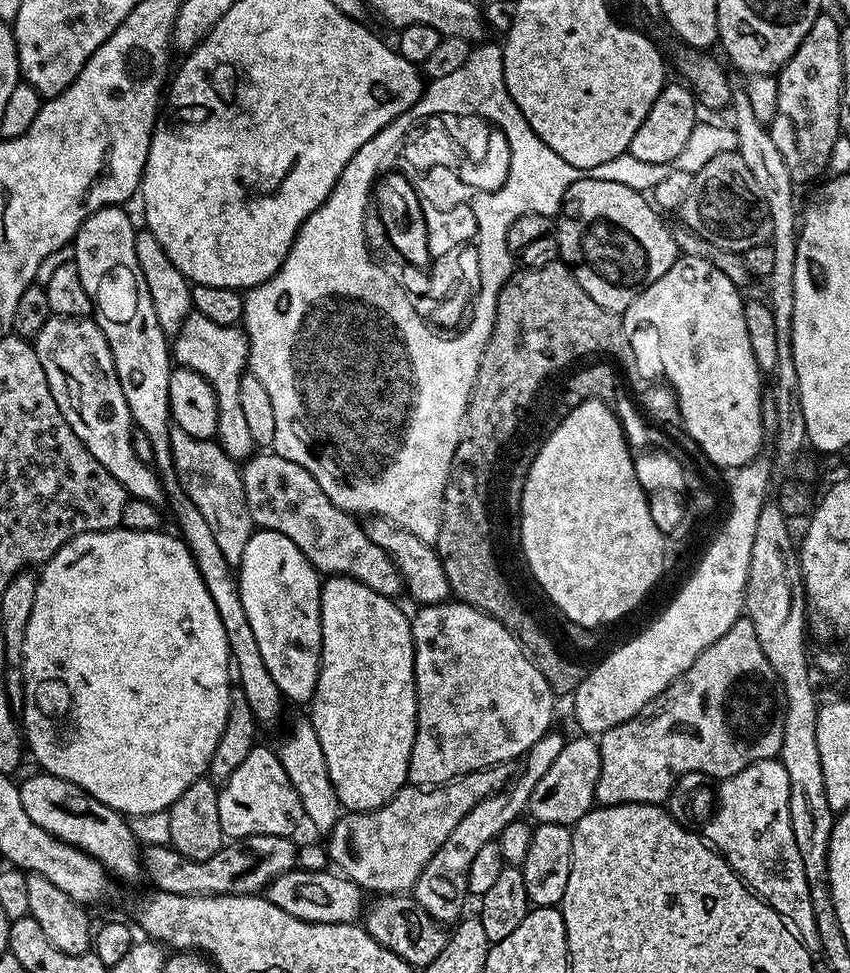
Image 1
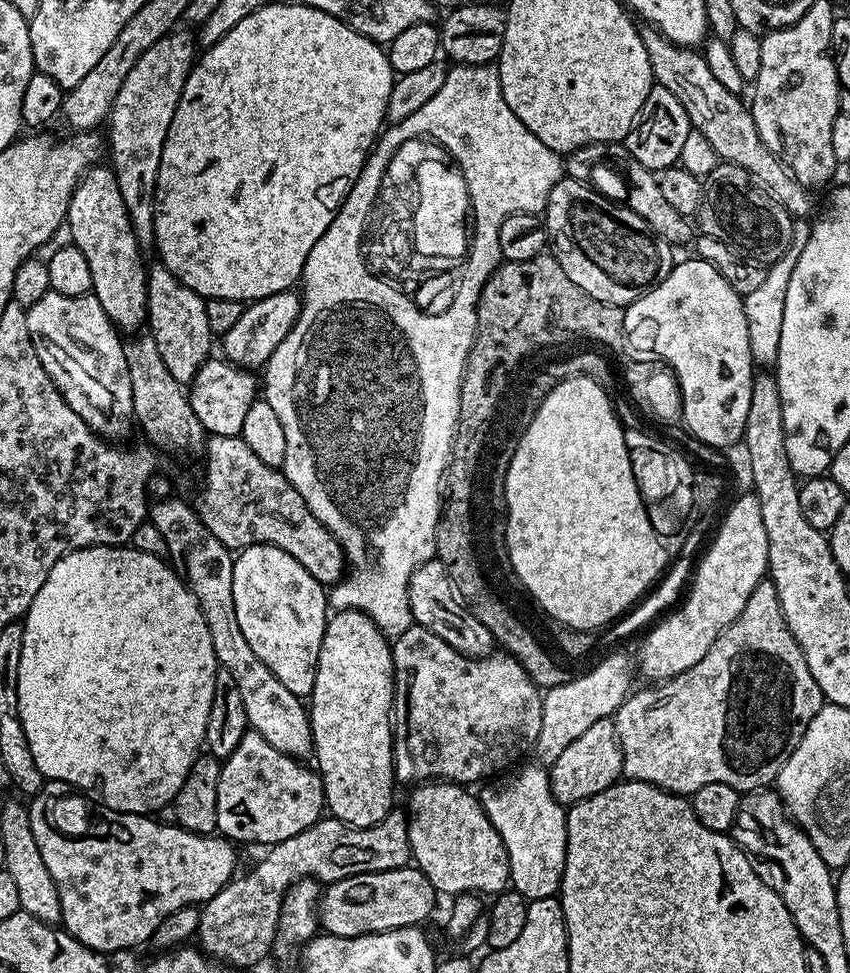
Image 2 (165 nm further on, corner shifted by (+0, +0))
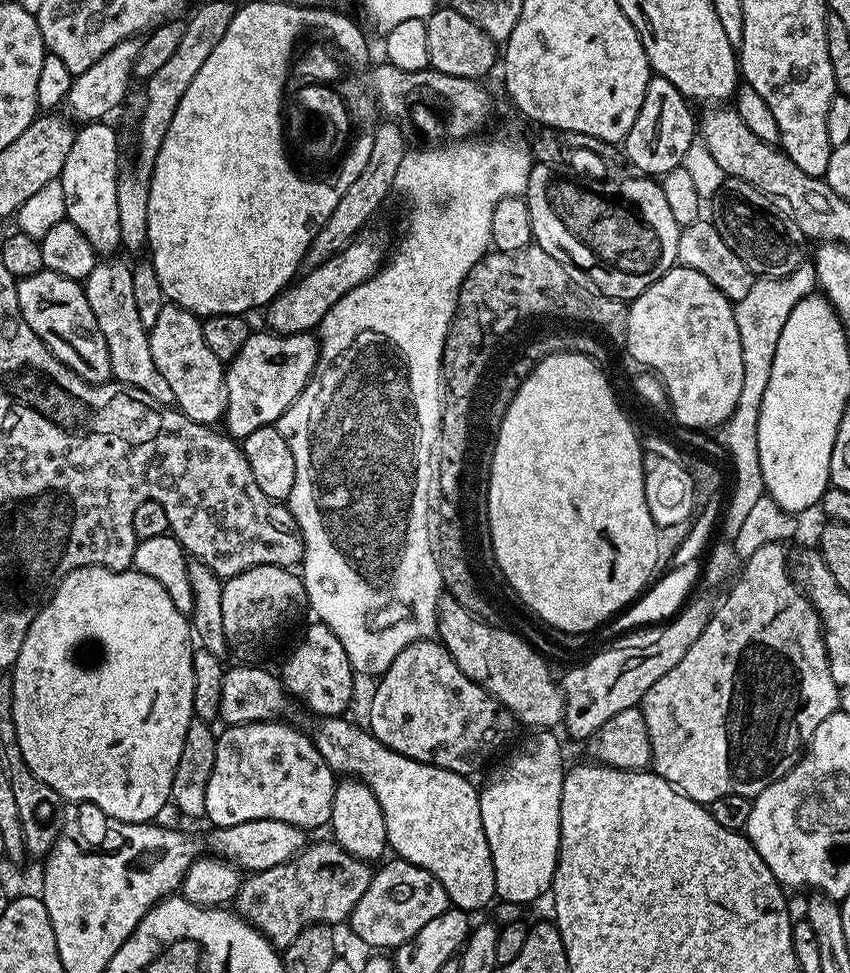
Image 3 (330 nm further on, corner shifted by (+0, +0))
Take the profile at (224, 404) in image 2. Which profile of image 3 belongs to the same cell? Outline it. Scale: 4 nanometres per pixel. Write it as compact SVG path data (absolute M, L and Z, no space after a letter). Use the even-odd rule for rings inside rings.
M271 330L263 331L253 331L242 342L242 350L238 350L236 357L227 361L224 370L226 404L222 424L227 435L237 442L262 426L275 425L298 394L302 394L316 368L318 340L312 332L280 336Z

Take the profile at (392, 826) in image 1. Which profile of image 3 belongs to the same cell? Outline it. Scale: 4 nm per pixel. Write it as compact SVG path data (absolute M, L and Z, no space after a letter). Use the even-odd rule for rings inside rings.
M335 842L309 843L295 860L282 866L270 866L270 870L251 873L240 885L240 892L234 901L234 911L258 929L277 950L283 950L290 946L290 942L294 942L294 938L298 938L298 934L302 934L304 928L312 924L339 926L343 920L345 923L351 917L354 906L358 906L358 898L366 894L366 886L370 886L372 874L373 869L365 861L354 858Z

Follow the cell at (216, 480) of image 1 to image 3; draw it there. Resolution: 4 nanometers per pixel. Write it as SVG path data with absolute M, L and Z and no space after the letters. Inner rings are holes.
M101 259L96 263L87 280L83 281L90 310L94 310L98 330L102 330L106 338L106 346L110 350L112 375L119 383L129 384L132 388L142 390L158 402L175 405L176 399L170 390L170 385L166 382L166 378L162 378L162 374L158 374L154 366L154 358L150 355L148 329L142 326L142 318L138 318L138 306L134 303L132 268L116 259Z

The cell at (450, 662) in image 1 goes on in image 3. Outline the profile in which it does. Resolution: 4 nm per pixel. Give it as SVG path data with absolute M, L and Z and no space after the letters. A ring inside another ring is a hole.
M439 639L419 640L410 646L406 646L406 650L402 650L402 654L398 654L398 658L394 658L394 662L390 662L390 666L379 677L376 693L372 696L372 701L368 704L368 721L367 727L373 736L378 738L378 742L385 744L390 750L394 750L398 754L402 754L406 758L414 758L423 764L433 764L439 768L445 768L451 772L457 772L460 776L471 777L472 772L476 772L518 729L518 722L510 714L510 710L506 710L491 696L486 690L482 690L482 686L478 686L470 678L466 678L466 674L462 674L462 670L458 670L458 666L454 662L454 658L446 651Z

